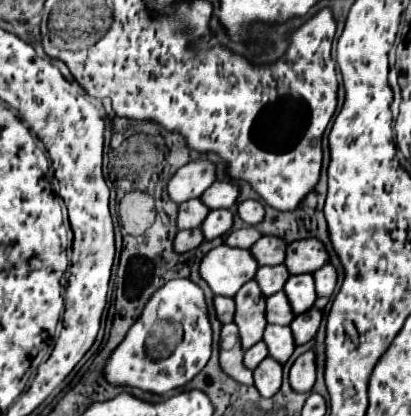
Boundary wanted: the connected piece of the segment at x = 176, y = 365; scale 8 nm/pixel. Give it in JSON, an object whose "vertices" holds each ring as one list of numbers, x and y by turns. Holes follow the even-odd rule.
{"vertices":[[189,279,167,281,143,307,137,321,127,331,125,339,111,351,103,365,103,379,109,385,127,385,153,393,157,397,167,395,175,387,187,385,209,361,211,357,211,325,207,317,207,303,203,291],[151,337,153,349,173,349,165,351,163,357,153,359,145,349,145,341]]}

